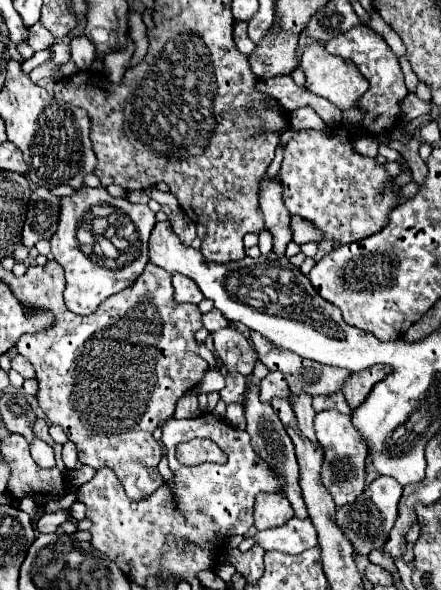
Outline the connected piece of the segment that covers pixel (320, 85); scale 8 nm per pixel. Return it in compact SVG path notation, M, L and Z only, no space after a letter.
M314 42L308 44L304 54L302 54L302 70L306 74L306 88L310 92L314 92L316 96L322 96L326 100L330 100L334 106L338 106L340 110L348 110L354 108L358 104L358 100L364 96L364 92L368 90L368 82L366 78L358 72L358 68L352 62L346 62L338 56L332 56L324 50L322 44Z

